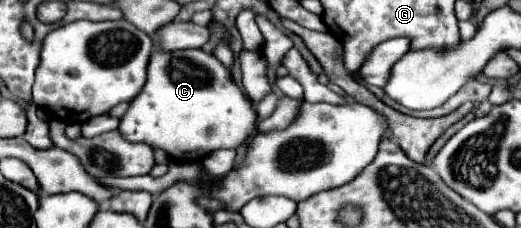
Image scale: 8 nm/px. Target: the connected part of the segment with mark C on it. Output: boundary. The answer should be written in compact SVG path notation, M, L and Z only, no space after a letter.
M201 49L185 51L155 51L147 67L147 83L141 93L129 103L129 109L119 119L119 133L123 139L133 143L147 143L149 147L163 149L177 161L199 161L215 149L237 149L255 129L257 115L253 105L243 97L235 85L231 73L217 61L215 55L203 53Z

